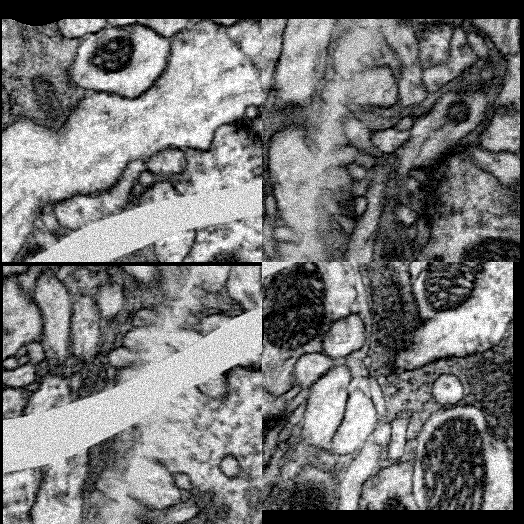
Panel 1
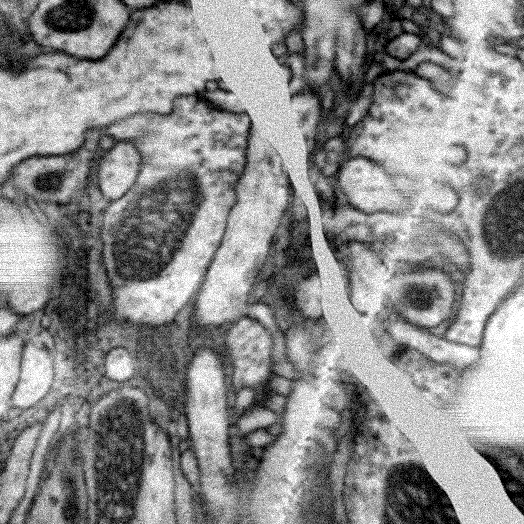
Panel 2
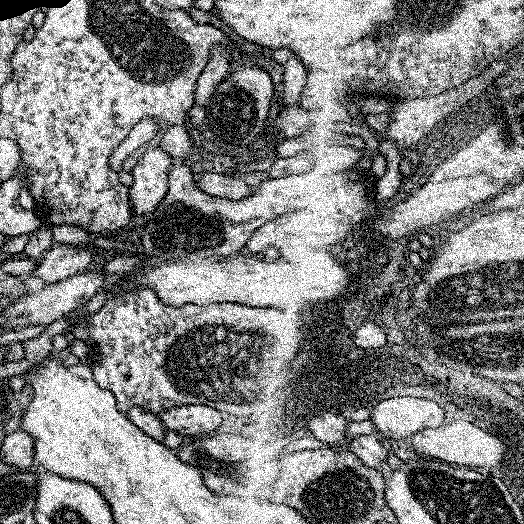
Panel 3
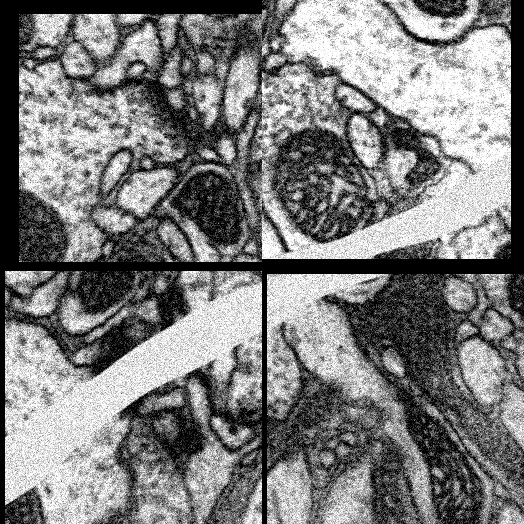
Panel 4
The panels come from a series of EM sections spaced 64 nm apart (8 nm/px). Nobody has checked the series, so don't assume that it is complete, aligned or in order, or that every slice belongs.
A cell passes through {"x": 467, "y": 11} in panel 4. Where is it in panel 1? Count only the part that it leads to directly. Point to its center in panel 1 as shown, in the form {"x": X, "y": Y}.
{"x": 125, "y": 61}

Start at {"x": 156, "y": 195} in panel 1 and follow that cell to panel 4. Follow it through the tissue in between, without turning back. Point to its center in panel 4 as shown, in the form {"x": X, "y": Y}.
{"x": 363, "y": 138}

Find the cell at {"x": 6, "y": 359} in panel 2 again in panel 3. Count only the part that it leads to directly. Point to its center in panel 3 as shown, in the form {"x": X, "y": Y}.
{"x": 460, "y": 442}

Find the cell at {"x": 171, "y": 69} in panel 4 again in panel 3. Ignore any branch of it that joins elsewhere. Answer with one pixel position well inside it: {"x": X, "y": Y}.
{"x": 15, "y": 244}

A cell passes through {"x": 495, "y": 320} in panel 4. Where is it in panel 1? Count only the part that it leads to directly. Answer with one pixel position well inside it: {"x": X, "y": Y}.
{"x": 308, "y": 369}

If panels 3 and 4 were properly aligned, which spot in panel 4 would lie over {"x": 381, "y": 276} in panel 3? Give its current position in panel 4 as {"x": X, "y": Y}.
{"x": 341, "y": 398}

